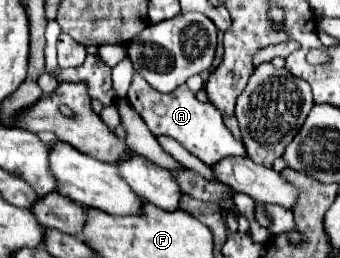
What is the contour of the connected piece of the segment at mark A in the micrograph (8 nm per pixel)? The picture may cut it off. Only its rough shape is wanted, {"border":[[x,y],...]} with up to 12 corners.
{"border":[[139,73],[127,101],[149,131],[213,167],[245,157],[213,103],[183,83],[159,93]]}

